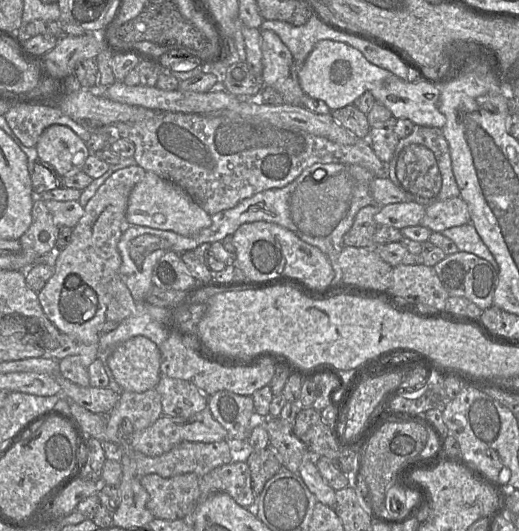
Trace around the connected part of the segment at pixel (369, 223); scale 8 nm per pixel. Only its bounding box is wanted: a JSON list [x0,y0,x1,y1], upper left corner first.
[344,205,381,248]

